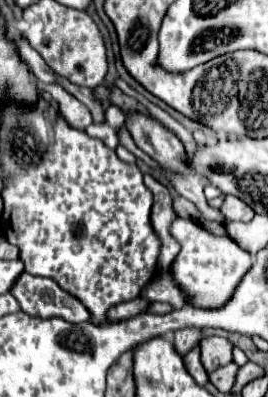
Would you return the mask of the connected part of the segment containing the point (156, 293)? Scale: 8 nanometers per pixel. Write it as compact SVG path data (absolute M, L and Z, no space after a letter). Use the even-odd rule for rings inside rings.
M161 275L161 277L155 277L151 279L151 283L147 283L147 287L143 287L141 291L141 297L145 297L147 301L161 301L161 303L169 303L173 305L175 309L181 309L185 307L187 299L185 295L179 291L177 283L171 279L171 275Z

